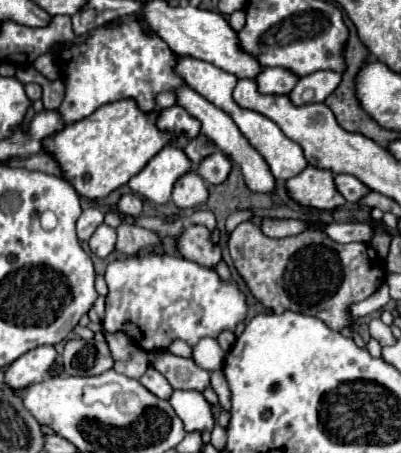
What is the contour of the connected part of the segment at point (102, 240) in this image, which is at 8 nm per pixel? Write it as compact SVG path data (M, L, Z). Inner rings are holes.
M102 223L96 231L94 231L94 235L90 237L90 249L92 249L92 253L96 253L98 257L108 257L112 251L114 251L114 245L116 245L116 229L114 227L110 227L110 225L106 225L106 223Z

